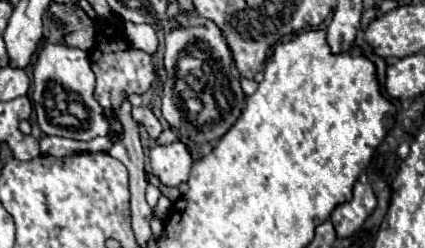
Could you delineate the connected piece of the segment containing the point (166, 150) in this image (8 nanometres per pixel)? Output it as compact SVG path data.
M173 141L169 145L155 145L151 149L151 173L161 179L161 183L169 187L177 187L187 181L193 157L185 143Z

